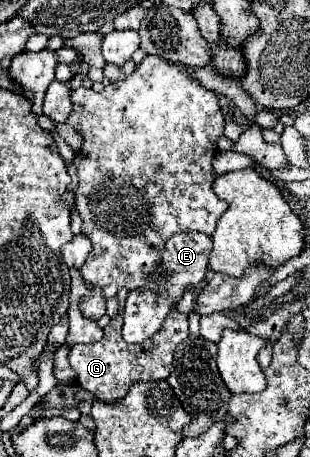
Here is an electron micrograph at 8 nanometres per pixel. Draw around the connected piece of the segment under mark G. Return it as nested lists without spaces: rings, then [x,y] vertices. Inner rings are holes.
[[[120,290],[116,294],[119,303],[119,314],[110,320],[110,324],[104,328],[104,336],[100,342],[94,344],[74,344],[70,348],[70,366],[76,372],[78,384],[94,394],[94,398],[102,402],[118,402],[126,396],[128,388],[136,380],[166,380],[172,370],[172,354],[180,342],[188,338],[188,316],[172,310],[168,318],[162,324],[162,330],[158,330],[152,338],[148,338],[142,344],[126,344],[122,338],[122,314],[126,301],[126,290]]]

